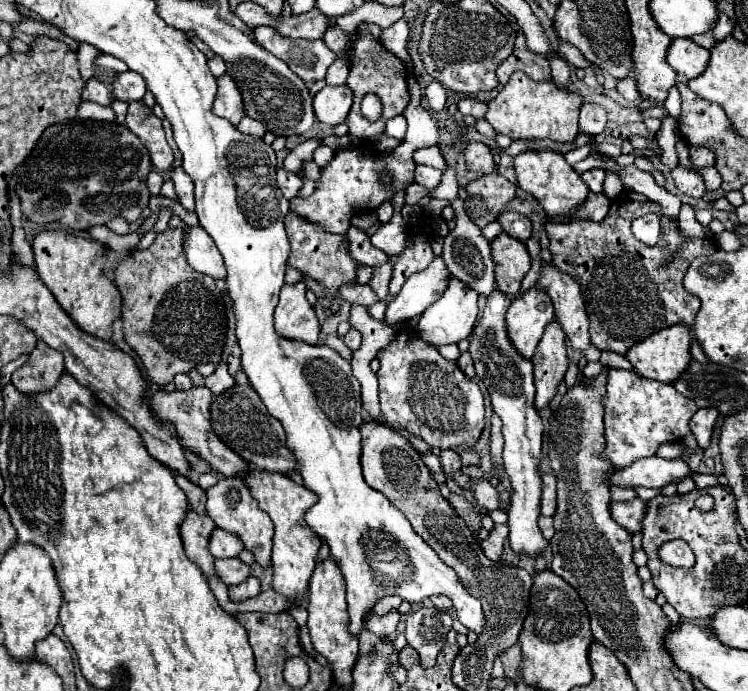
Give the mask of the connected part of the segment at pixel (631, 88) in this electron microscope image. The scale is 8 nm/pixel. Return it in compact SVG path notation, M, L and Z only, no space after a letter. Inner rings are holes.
M625 77L617 83L617 93L621 93L621 97L625 97L627 101L641 99L641 95L637 95L637 89L635 89L635 83L631 77Z

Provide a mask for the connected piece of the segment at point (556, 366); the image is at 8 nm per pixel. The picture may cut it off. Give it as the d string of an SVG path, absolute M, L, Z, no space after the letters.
M557 319L547 323L545 333L535 349L533 355L533 375L535 375L535 405L537 409L543 409L551 403L557 385L563 381L569 359L567 359L567 347L565 347L565 333Z

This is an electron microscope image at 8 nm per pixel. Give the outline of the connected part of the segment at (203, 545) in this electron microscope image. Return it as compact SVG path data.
M191 507L185 513L185 519L179 525L181 531L181 539L183 539L183 547L185 547L185 555L207 575L215 575L213 573L213 555L207 549L209 543L209 533L215 529L213 519L207 515L199 515L195 513Z

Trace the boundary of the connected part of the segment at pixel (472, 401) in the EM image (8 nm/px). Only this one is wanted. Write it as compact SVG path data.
M419 335L393 339L385 349L379 349L381 363L377 371L381 413L389 427L409 431L421 437L427 445L439 449L473 447L485 425L483 393L477 383L461 373L457 363L447 361L439 351Z

